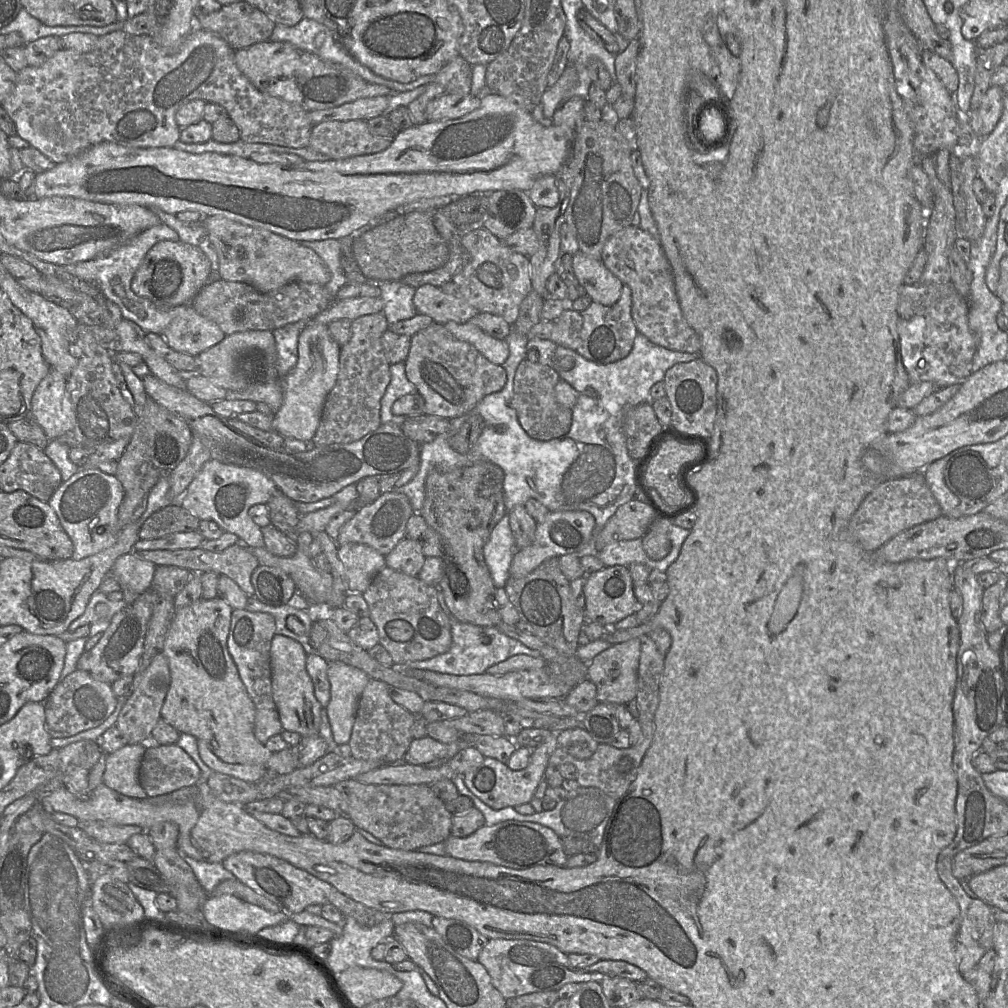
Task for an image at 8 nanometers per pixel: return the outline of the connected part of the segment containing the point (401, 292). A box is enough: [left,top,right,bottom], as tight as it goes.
[382,282,418,325]

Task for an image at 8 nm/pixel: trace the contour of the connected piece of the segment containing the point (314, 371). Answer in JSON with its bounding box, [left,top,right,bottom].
[273,322,340,441]

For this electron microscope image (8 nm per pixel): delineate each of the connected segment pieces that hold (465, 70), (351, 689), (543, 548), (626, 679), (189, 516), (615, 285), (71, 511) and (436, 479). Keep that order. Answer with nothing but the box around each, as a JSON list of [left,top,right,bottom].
[[434,55,472,95],[325,661,370,746],[509,511,595,578],[587,638,640,705],[138,502,200,540],[572,251,624,306],[48,468,125,559],[419,461,507,626]]

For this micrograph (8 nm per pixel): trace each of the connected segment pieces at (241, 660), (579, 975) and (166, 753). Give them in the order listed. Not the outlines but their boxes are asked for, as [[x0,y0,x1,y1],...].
[[227,609,284,744],[477,939,648,1000],[139,744,201,797]]

